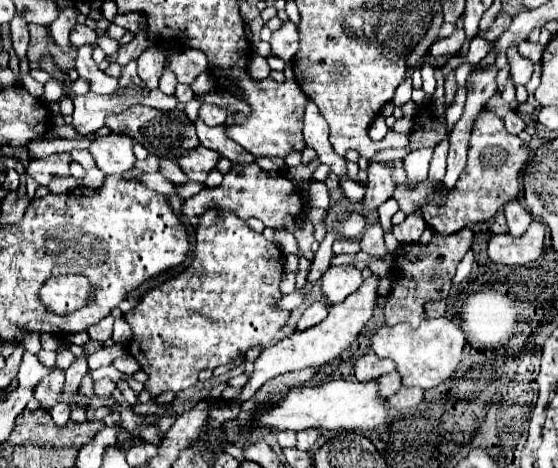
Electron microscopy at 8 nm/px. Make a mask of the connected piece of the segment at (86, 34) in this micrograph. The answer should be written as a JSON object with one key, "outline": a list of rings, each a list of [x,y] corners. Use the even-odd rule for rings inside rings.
{"outline":[[[78,24],[78,26],[70,32],[70,42],[72,42],[76,48],[80,48],[80,46],[84,46],[84,42],[98,42],[98,36],[96,36],[96,32],[94,32],[92,28],[88,28],[86,24]]]}

